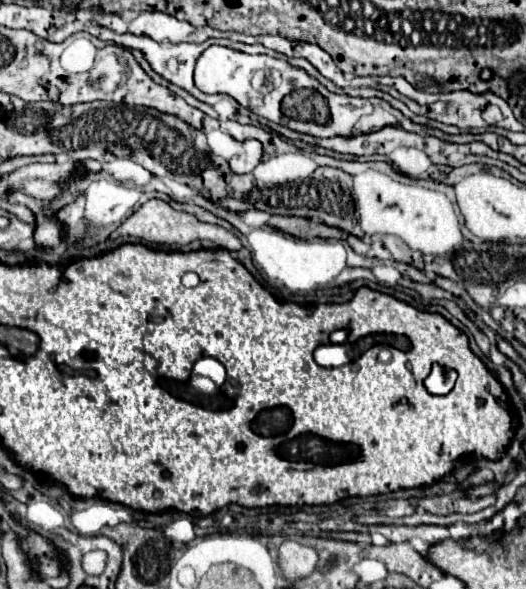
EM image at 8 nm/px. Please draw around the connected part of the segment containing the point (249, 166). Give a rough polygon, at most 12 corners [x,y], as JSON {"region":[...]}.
{"region":[[245,140],[243,152],[229,160],[235,174],[253,172],[261,160],[261,144]]}

